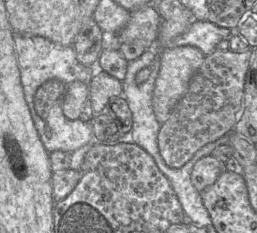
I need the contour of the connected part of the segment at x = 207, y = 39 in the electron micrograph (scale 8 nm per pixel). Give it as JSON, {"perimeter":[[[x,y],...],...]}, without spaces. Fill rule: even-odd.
{"perimeter":[[[207,19],[198,20],[191,24],[186,32],[162,45],[162,49],[194,46],[200,49],[205,56],[208,56],[217,50],[217,45],[221,40],[228,38],[232,33],[236,33],[235,31],[219,27]]]}

